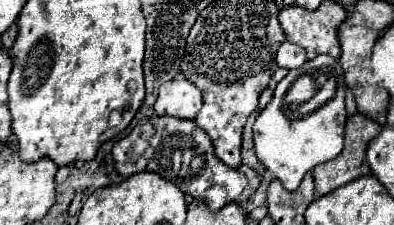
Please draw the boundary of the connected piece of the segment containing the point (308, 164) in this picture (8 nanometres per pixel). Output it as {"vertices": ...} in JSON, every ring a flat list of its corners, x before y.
{"vertices":[[318,56,314,60,308,60,304,66,290,70,286,78,282,78,276,88,272,100,266,104,266,108,258,114,254,122,254,152,260,164,274,174,282,182,286,190,296,190,302,182,302,176,310,172,316,164,328,162,336,158,342,152,344,146,344,122,346,122,346,110,344,110,344,78,336,78,336,92,332,98,326,98,316,104,316,96,310,102,290,106,284,102,284,96,288,88,300,78,300,76,334,76,334,72,342,72,336,58,330,56]]}

